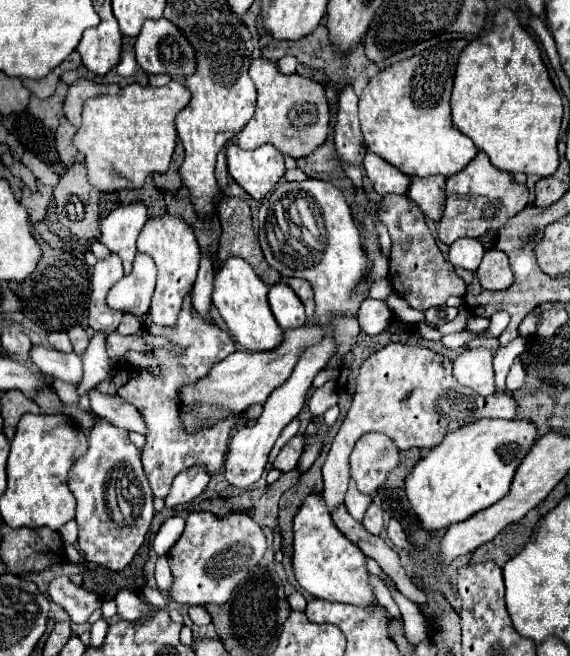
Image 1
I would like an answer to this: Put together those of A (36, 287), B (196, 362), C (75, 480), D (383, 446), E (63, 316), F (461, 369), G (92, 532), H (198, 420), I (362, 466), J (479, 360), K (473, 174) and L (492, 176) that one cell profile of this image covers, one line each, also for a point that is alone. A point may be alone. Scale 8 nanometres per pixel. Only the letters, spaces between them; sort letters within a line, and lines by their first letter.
A E
B
C G
D I
F J
H
K L

